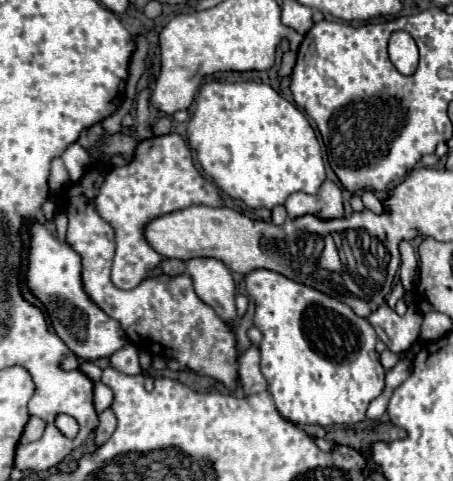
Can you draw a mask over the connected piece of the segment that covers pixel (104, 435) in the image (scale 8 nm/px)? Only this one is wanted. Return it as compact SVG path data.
M106 409L104 413L100 413L100 423L96 427L96 433L94 433L94 443L96 445L102 445L108 441L108 437L114 433L116 429L116 417L112 413L112 409Z

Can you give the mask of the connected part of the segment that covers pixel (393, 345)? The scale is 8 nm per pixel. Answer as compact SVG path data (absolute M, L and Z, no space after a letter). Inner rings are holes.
M382 303L374 313L370 313L368 321L374 325L378 337L390 351L404 353L420 335L422 311L418 307L408 307L404 315L398 315L394 309Z

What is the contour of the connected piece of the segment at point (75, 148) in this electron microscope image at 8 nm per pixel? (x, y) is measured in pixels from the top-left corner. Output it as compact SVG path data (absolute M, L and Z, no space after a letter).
M74 143L74 145L70 145L70 147L64 151L62 159L64 159L64 165L66 165L68 173L70 173L70 181L72 181L72 183L78 183L80 177L84 175L84 171L88 169L88 163L90 163L88 153L86 153L78 143Z

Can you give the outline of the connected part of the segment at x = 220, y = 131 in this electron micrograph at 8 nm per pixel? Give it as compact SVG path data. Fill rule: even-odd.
M204 83L198 91L196 107L186 129L186 141L190 149L196 152L196 161L200 163L203 174L212 177L213 183L222 193L244 201L252 209L274 209L276 205L284 205L288 195L296 191L314 195L326 179L320 143L308 119L296 105L288 103L270 85L264 83Z

